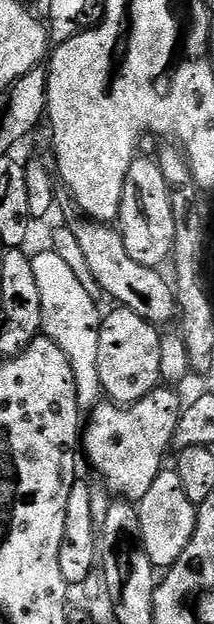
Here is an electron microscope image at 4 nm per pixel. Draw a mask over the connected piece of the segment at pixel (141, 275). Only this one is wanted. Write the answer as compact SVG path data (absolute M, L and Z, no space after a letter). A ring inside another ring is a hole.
M72 208L69 212L68 222L69 227L75 228L78 245L86 255L86 264L90 264L90 272L94 272L94 280L102 284L105 295L109 299L113 298L113 303L130 308L130 312L138 312L138 316L157 324L168 322L171 318L173 321L177 317L178 309L173 283L169 279L167 282L160 275L161 271L157 267L138 264L138 260L130 260L126 252L126 244L115 225L86 220L85 215L76 208Z

